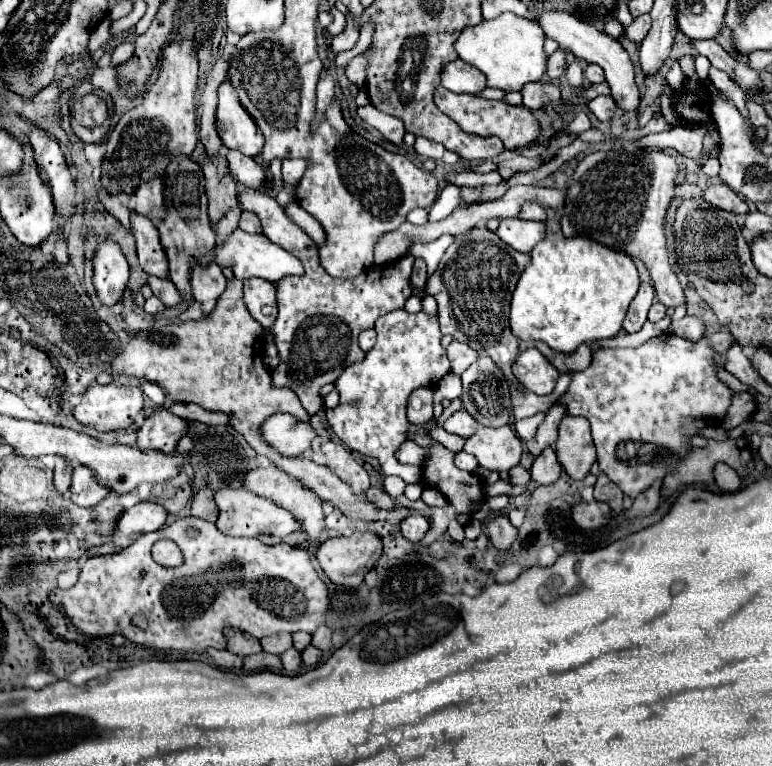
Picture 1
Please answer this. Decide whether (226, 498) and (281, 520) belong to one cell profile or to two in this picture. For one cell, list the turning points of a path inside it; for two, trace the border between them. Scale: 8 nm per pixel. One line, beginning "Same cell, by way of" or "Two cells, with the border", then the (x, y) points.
Same cell, by way of (263, 507)

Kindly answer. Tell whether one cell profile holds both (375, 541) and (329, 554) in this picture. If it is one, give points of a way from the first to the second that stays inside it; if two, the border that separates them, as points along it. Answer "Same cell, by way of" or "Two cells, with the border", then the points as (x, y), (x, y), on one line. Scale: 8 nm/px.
Same cell, by way of (352, 546)

